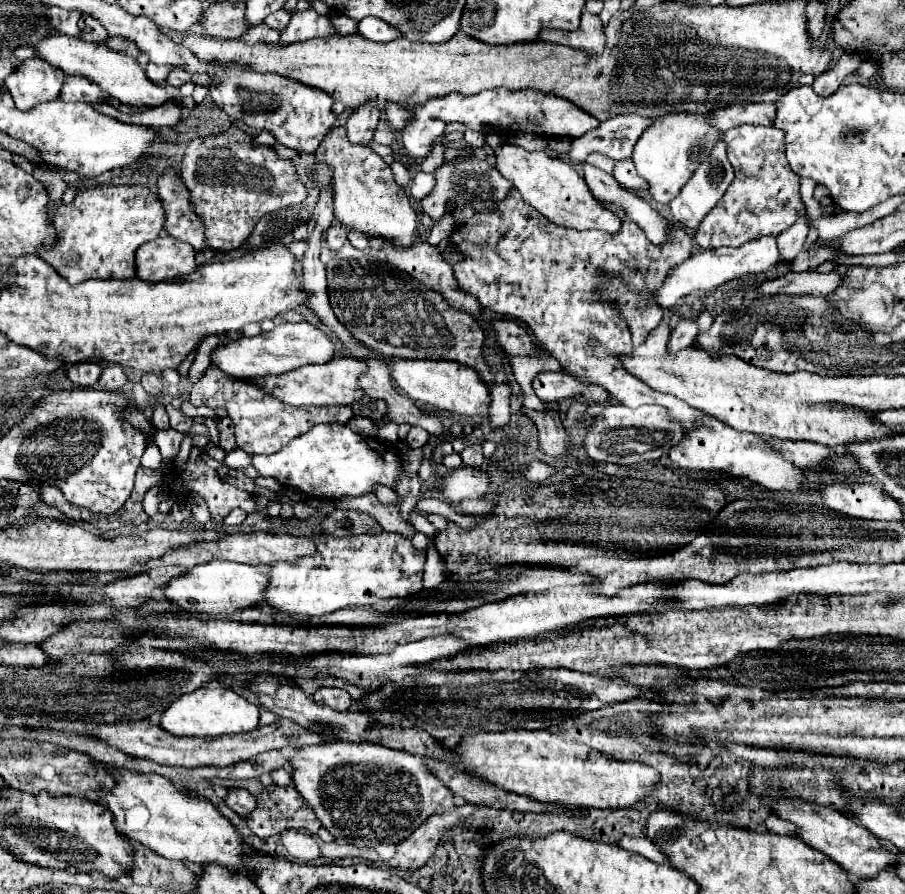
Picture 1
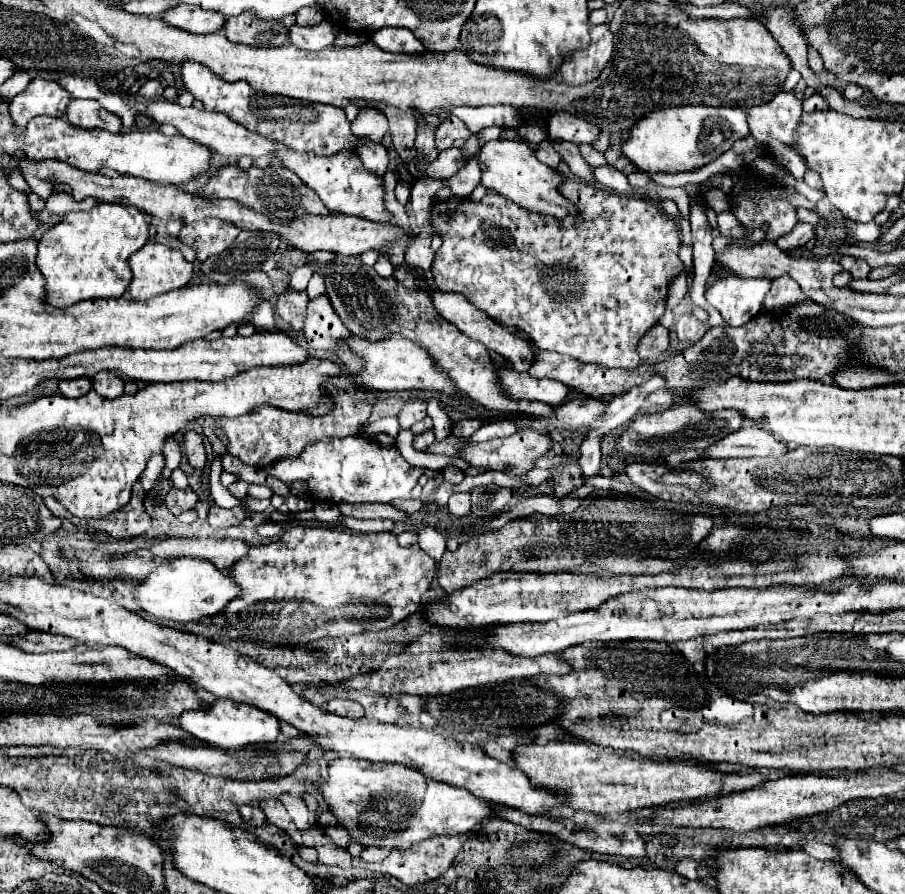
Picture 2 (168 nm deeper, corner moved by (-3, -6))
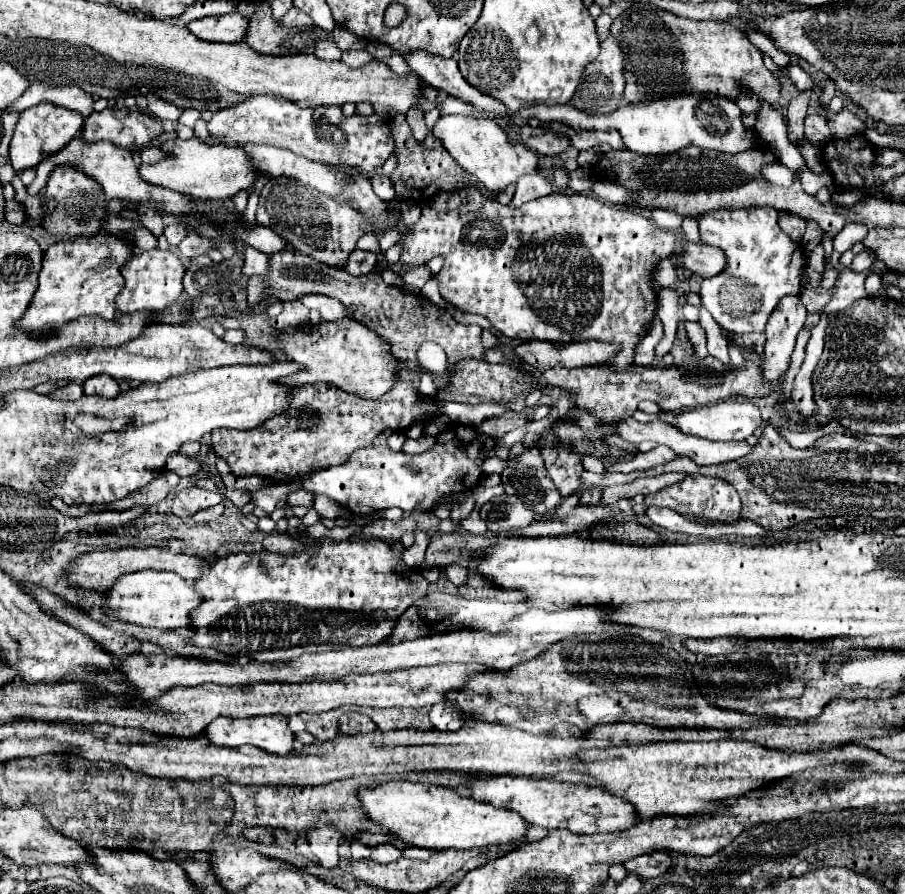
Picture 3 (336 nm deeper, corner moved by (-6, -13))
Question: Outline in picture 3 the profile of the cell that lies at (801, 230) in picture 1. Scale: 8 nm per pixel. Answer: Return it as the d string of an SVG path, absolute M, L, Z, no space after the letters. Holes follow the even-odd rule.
M783 297L769 317L765 329L767 343L761 365L761 375L765 377L765 381L775 381L785 375L795 347L795 339L805 325L805 317L807 311L799 297Z

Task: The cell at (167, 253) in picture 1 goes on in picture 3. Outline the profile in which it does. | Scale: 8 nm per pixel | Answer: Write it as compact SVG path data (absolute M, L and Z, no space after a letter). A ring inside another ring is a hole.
M139 251L131 255L131 259L123 265L121 275L125 277L125 287L121 293L115 297L115 307L121 313L135 313L135 311L163 311L173 305L173 301L183 293L183 275L185 275L185 265L181 259L171 253L171 251Z

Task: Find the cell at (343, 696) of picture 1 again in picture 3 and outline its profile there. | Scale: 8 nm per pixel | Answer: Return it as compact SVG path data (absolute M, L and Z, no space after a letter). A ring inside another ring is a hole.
M347 713L339 719L339 729L343 733L365 733L365 731L375 731L375 723L361 713Z

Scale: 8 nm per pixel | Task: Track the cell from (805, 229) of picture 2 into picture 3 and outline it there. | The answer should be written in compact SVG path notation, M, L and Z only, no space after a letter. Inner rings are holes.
M779 211L779 226L787 235L791 235L793 241L800 243L806 230L806 221L801 217Z

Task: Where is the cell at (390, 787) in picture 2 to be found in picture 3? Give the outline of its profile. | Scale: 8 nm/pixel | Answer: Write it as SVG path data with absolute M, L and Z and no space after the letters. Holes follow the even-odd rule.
M391 781L391 783L377 785L373 789L361 789L359 799L365 805L373 823L385 825L391 833L399 835L403 841L425 849L475 849L475 847L487 849L499 845L515 845L525 839L529 827L527 821L519 817L519 813L511 813L509 809L495 809L493 805L475 801L473 797L463 797L453 789L411 783L411 781Z

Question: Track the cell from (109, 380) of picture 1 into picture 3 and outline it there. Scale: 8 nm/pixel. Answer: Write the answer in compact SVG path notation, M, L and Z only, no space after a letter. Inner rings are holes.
M107 375L89 377L83 383L83 391L85 391L85 395L101 395L101 397L107 397L107 399L113 399L121 393L119 383L113 377L107 377Z

